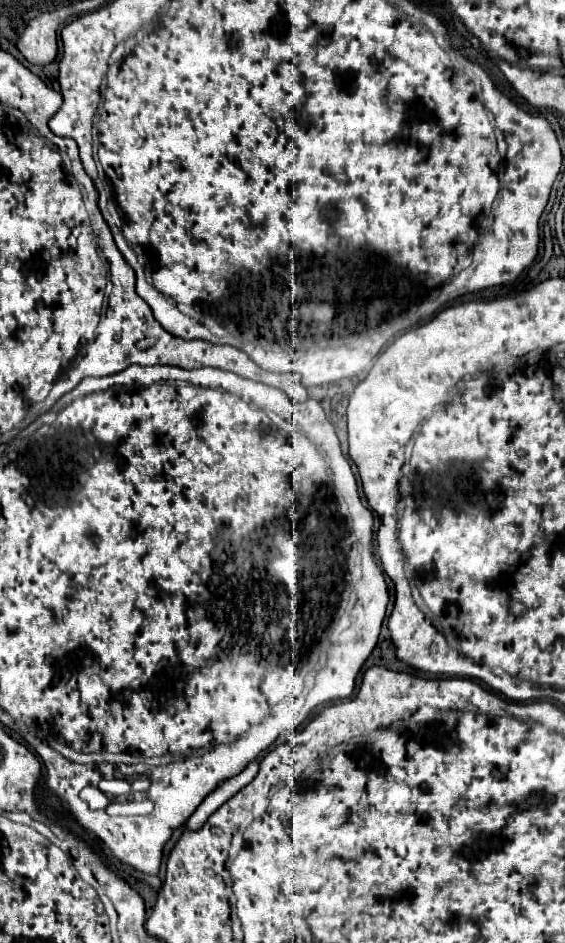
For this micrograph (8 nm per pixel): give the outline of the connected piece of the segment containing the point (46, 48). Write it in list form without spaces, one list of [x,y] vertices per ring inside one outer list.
[[[59,11],[43,13],[29,21],[19,41],[19,51],[35,65],[51,63],[57,57],[57,29],[65,19]]]

